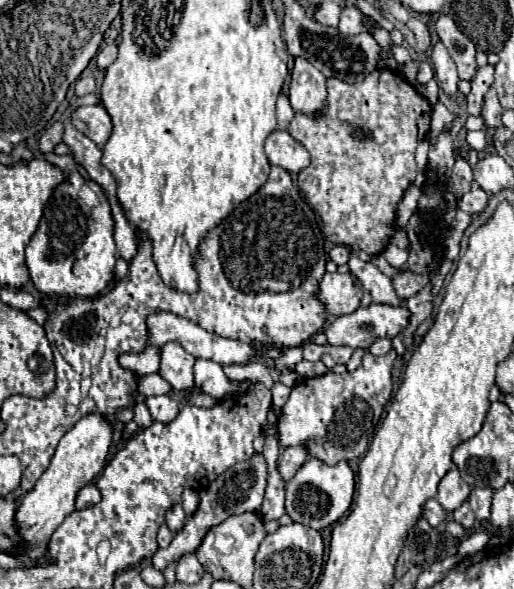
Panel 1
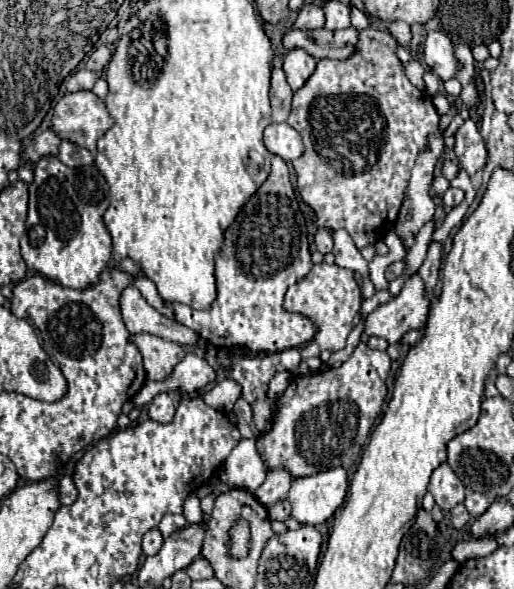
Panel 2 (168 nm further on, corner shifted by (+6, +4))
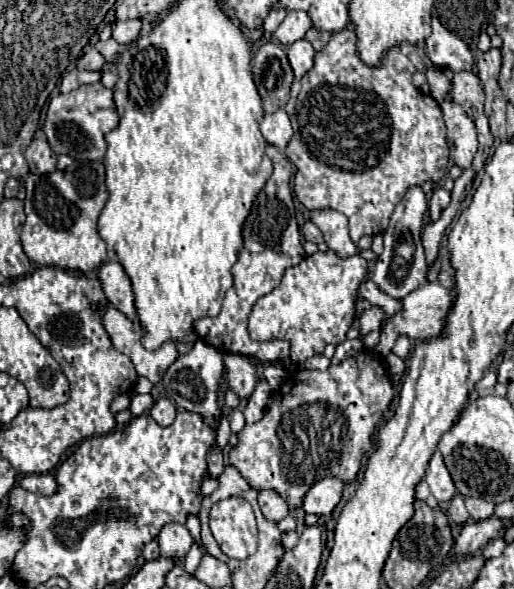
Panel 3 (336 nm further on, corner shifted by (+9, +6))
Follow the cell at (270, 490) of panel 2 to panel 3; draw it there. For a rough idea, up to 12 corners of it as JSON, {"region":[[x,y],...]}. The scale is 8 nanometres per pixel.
{"region":[[275,490],[259,492],[265,518],[279,522],[289,514],[287,500]]}

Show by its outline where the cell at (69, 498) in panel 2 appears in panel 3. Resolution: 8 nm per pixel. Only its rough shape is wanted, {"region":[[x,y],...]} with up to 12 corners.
{"region":[[53,474],[23,476],[21,486],[29,492],[51,496],[57,480]]}

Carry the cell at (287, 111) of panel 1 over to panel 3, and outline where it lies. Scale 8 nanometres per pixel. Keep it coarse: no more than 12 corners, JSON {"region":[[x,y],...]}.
{"region":[[279,44],[253,58],[267,114],[285,108],[293,70]]}

